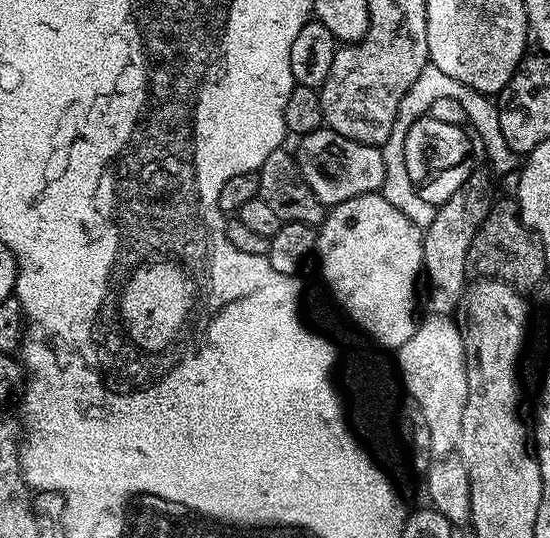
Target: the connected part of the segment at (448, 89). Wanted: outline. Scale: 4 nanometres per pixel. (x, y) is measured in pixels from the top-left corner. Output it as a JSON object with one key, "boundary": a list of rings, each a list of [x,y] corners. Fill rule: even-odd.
{"boundary":[[[428,64],[425,68],[421,68],[417,80],[413,80],[413,84],[405,92],[405,96],[397,108],[397,116],[393,120],[393,128],[381,147],[385,166],[382,196],[385,200],[389,200],[389,204],[393,204],[393,208],[397,208],[397,212],[401,212],[414,226],[420,228],[427,227],[431,222],[433,208],[428,202],[421,200],[421,196],[417,196],[415,190],[412,190],[409,176],[403,169],[405,136],[412,124],[430,111],[431,105],[437,97],[449,97],[450,99],[459,100],[462,107],[465,108],[465,116],[469,120],[470,125],[478,128],[481,124],[481,114],[487,114],[487,103],[491,101],[491,98],[476,92],[472,87],[471,91],[463,82],[466,81],[460,80],[454,74],[447,73],[446,70],[438,70],[433,65]]]}

